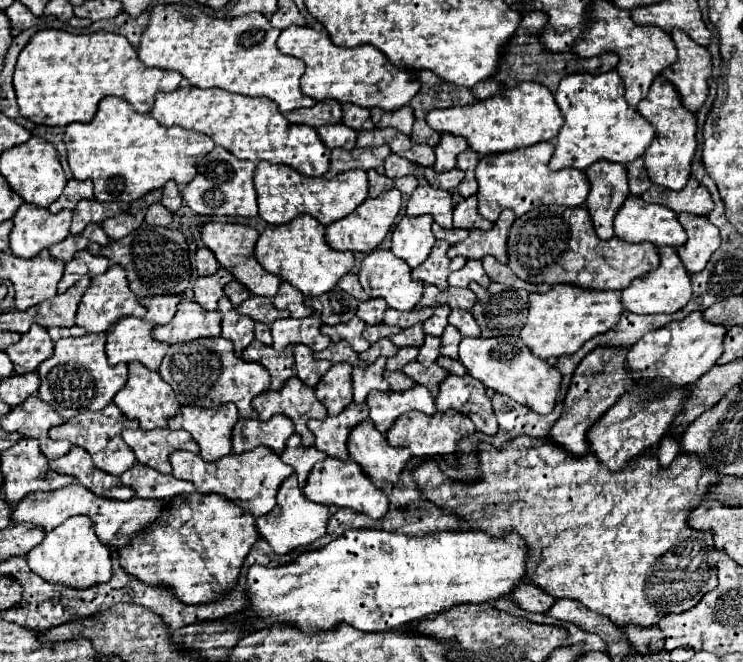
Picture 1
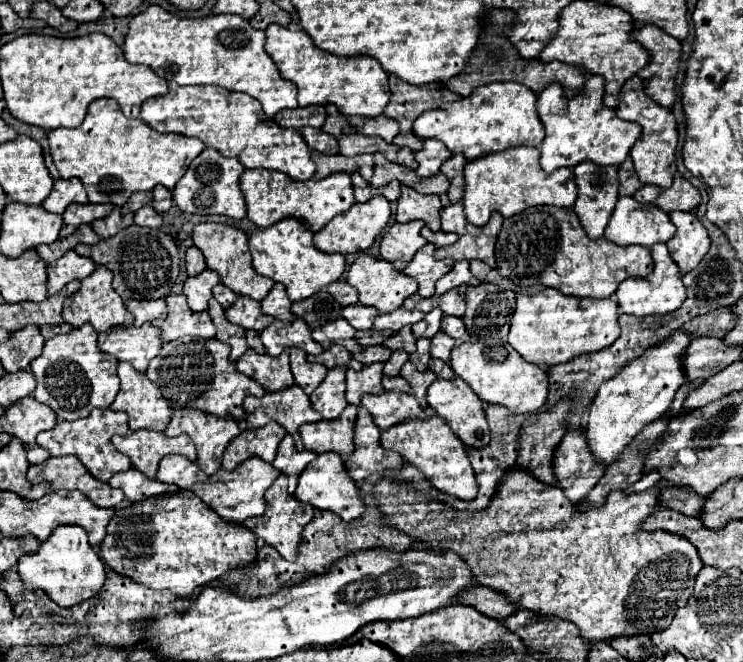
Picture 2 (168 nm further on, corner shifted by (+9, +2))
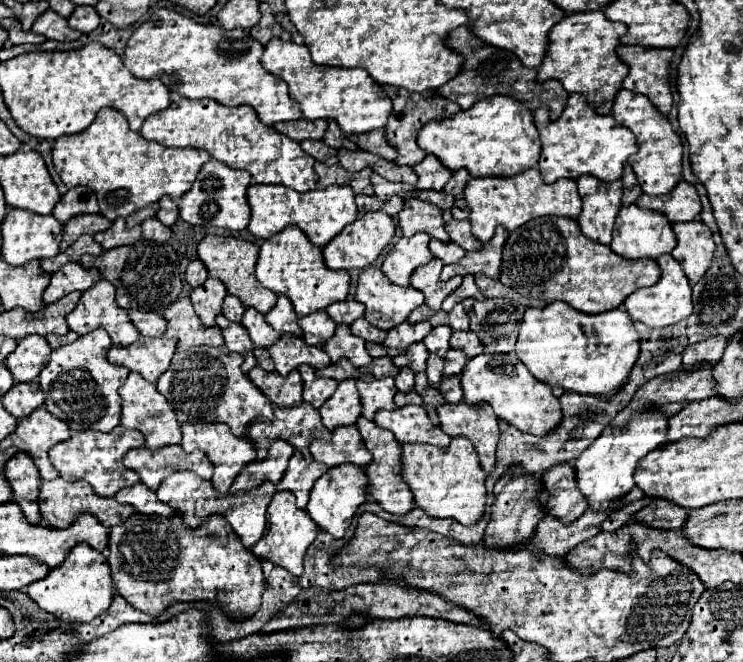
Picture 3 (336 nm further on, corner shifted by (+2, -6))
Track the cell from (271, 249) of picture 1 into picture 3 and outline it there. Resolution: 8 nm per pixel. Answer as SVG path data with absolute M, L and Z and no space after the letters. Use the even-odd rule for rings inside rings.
M287 227L285 231L279 231L277 235L265 239L259 249L255 275L263 287L271 289L277 295L289 297L299 317L321 311L329 307L329 303L345 301L351 285L349 273L327 269L327 265L323 263L321 247L309 243L307 235L303 231L297 231L297 227Z

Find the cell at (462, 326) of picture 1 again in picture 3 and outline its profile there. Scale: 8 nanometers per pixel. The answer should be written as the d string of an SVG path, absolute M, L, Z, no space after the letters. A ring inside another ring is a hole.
M455 331L451 337L451 347L463 351L469 359L483 353L483 343L473 335L473 331Z

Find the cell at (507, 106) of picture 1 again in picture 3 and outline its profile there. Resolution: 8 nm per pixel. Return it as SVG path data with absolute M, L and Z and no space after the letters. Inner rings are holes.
M505 95L485 97L453 117L425 123L417 135L417 143L423 151L435 155L449 171L467 169L471 177L513 177L537 167L541 155L541 141L531 111L517 99Z

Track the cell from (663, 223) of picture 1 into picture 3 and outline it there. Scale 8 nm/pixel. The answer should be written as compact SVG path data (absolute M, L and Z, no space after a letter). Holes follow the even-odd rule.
M629 205L619 211L615 229L613 229L613 241L611 241L611 249L617 255L621 255L625 259L643 259L643 257L657 259L663 253L671 253L675 245L677 245L677 239L671 229L671 223L669 223L669 219L665 219L665 215L661 215L657 211L641 209L637 205Z

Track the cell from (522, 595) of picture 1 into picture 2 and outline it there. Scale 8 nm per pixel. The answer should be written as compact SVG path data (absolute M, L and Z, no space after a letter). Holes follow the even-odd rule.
M476 585L468 591L464 591L458 599L462 603L470 603L470 607L476 607L480 613L494 617L498 621L504 621L518 609L518 607L510 607L510 603L506 603L506 595L502 595L490 587L482 587L482 585Z

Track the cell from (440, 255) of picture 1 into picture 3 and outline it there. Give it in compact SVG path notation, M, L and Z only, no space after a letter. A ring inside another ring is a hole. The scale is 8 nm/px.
M433 259L427 265L417 267L417 271L413 271L413 279L411 279L411 287L419 289L425 295L425 305L429 305L433 311L441 309L441 303L447 295L451 295L463 281L463 277L453 277L449 281L441 281L439 273L443 269L441 259Z

